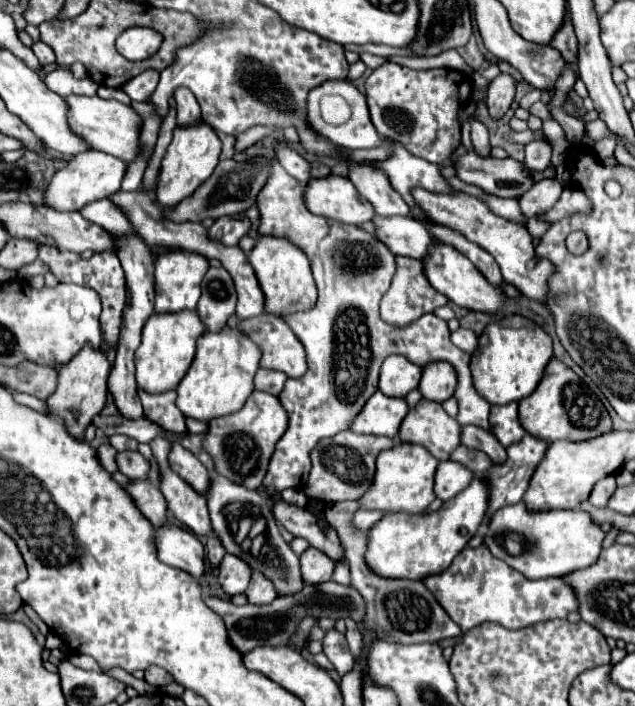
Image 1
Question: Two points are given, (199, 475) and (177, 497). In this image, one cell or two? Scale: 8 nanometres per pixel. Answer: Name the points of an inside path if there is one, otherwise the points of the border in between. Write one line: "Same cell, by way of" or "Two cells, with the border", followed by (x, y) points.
Two cells, with the border (172, 442), (170, 456), (168, 457), (170, 467), (178, 475), (181, 475), (182, 479), (190, 483), (198, 493), (205, 495)

